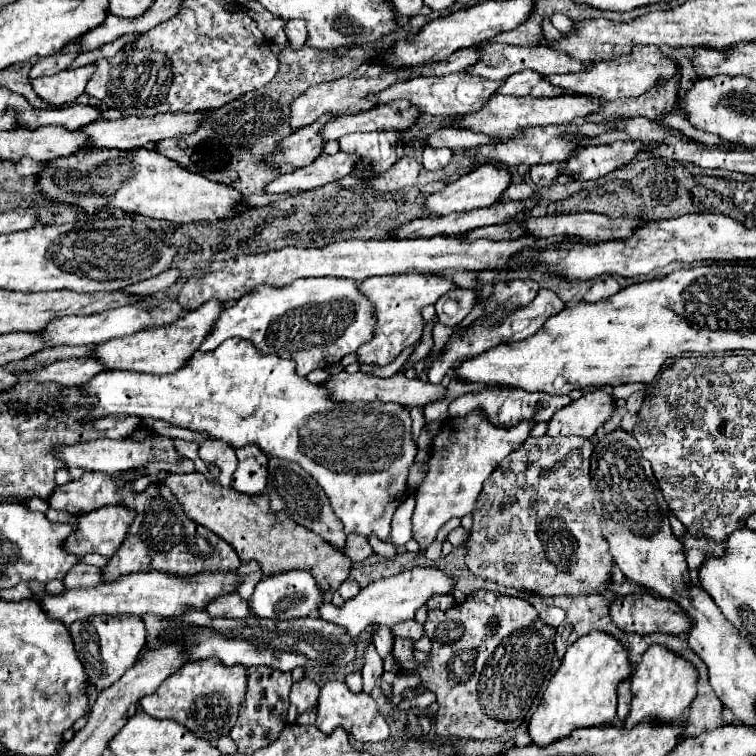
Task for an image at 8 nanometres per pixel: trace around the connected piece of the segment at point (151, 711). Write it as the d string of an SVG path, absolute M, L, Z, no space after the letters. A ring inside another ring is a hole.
M207 658L185 662L177 672L163 680L163 684L149 696L143 696L139 704L151 718L175 720L177 724L191 730L195 736L215 744L217 738L229 734L237 720L237 710L245 694L245 666L223 666L221 662Z

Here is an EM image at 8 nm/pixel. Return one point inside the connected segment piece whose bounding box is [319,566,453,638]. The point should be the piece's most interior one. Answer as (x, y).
(389, 601)

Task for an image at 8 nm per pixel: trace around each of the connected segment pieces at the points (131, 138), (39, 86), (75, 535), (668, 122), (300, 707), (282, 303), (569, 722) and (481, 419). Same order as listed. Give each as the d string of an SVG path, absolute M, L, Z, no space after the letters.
M203 112L195 114L159 114L153 118L119 118L119 120L95 120L83 128L79 128L83 134L87 134L87 140L97 148L119 148L119 150L133 150L147 146L149 142L157 142L163 138L171 138L177 134L189 134L197 130L197 126L203 120Z
M93 66L63 70L63 72L57 72L55 76L35 78L31 80L31 86L43 102L51 106L63 106L63 104L71 104L77 96L85 92L89 74L93 74Z
M103 506L81 514L63 548L79 558L89 552L109 558L117 552L117 546L121 546L131 520L133 510L125 506Z
M673 108L671 112L667 112L665 120L661 120L661 122L663 122L665 126L673 128L673 130L679 130L681 134L685 134L685 136L697 140L697 142L707 144L707 146L713 146L713 144L729 144L729 142L725 142L725 140L721 140L721 138L713 138L713 134L701 134L699 130L693 130L693 126L689 126L687 118L685 118L677 108Z
M303 676L299 682L295 682L291 688L291 696L289 696L291 706L289 706L287 722L293 724L301 712L305 712L317 704L317 698L319 698L319 686L311 678Z
M301 278L283 288L261 286L261 290L253 290L253 294L247 294L233 308L227 308L219 314L209 338L201 342L199 350L211 352L227 338L243 338L253 342L263 354L277 354L281 358L297 360L297 374L301 376L307 376L317 368L333 366L343 356L353 354L363 342L371 338L373 332L373 310L369 310L369 302L361 298L357 286L359 282L349 282L345 278Z
M593 630L581 642L569 646L563 662L543 694L539 708L529 722L529 736L533 744L545 746L569 736L577 728L605 726L615 720L617 712L617 684L631 674L627 650L609 634Z
M473 412L463 418L447 418L443 422L441 434L431 446L429 474L415 496L417 504L413 512L413 540L421 548L427 548L435 542L437 530L445 522L471 514L485 478L507 454L523 446L531 428L531 422L521 422L521 426L513 428L499 428L489 424L481 412Z

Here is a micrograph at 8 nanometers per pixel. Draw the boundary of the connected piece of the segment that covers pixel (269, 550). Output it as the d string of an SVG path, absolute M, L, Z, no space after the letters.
M201 472L171 474L163 482L173 490L173 494L177 494L179 502L185 508L185 514L191 520L203 524L225 542L229 542L237 550L243 564L257 560L265 576L289 570L307 570L325 594L333 594L337 586L341 586L341 582L349 576L351 558L321 536L305 530L303 526L297 526L297 522L293 522L287 514L271 512L267 494L247 496L233 488L223 488L221 484L207 480Z

